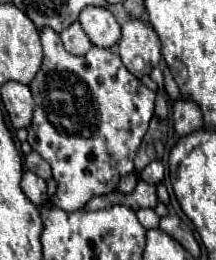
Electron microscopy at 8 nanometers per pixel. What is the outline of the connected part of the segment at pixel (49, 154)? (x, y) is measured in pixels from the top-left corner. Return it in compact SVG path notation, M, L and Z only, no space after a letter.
M49 27L41 31L41 45L45 53L43 65L29 83L29 89L35 97L35 113L27 141L53 169L57 193L51 197L51 203L63 211L77 211L83 209L91 197L117 191L119 179L133 171L135 151L139 149L153 117L155 93L125 69L115 51L91 47L85 57L75 57L65 51L59 35Z

